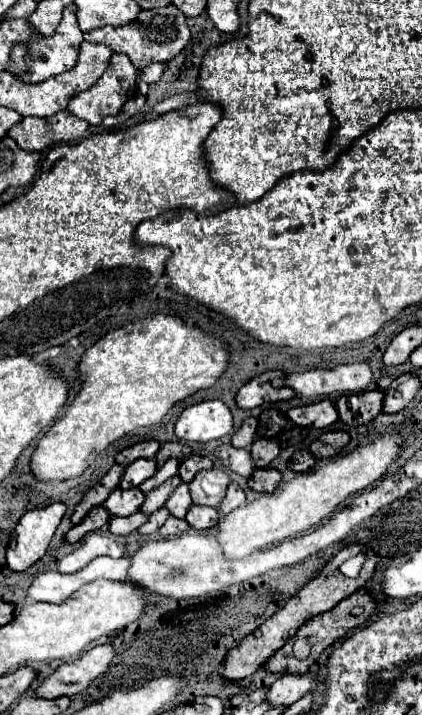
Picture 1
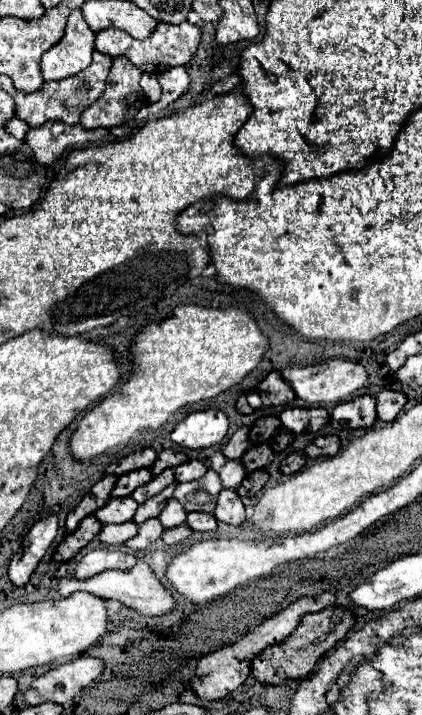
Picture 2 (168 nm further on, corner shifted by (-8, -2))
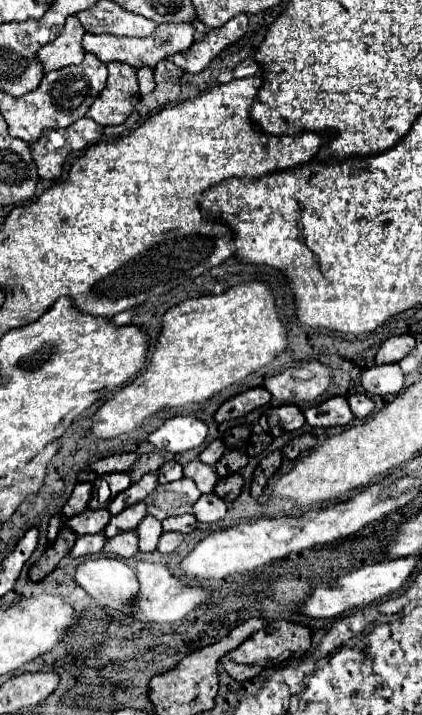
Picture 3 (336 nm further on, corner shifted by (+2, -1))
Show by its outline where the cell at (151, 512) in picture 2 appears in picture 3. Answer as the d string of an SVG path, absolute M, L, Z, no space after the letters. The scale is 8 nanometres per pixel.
M143 501L141 503L135 503L131 507L127 507L125 511L121 511L119 515L111 517L111 521L109 521L109 525L105 527L103 533L105 533L105 537L115 537L121 531L135 529L143 521L145 515L147 515L147 505Z

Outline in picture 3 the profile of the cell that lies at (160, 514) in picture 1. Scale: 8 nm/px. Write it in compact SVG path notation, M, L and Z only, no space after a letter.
M125 531L121 535L115 535L103 547L105 555L115 555L115 557L133 557L137 551L139 551L137 531Z

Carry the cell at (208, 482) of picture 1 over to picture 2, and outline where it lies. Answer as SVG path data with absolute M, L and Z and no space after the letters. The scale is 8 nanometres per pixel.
M207 470L203 478L195 480L195 482L185 482L185 484L177 484L173 498L181 500L185 512L205 512L211 514L215 510L217 504L217 496L223 490L219 474L215 474L213 470Z

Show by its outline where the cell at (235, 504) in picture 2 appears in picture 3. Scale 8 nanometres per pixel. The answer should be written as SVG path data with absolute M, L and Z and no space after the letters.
M207 493L193 505L193 515L201 523L215 523L227 515L227 505L215 493Z

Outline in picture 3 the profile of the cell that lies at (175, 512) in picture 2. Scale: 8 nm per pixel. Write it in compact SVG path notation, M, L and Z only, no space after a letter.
M147 515L141 525L137 527L137 533L139 533L139 549L141 551L153 551L157 547L157 539L159 535L163 533L163 527L161 527L161 521L155 519L153 515Z

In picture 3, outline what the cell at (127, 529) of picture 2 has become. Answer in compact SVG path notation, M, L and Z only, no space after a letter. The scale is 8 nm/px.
M103 533L81 535L81 537L77 537L75 547L71 549L71 557L85 557L85 555L91 555L91 553L99 553L99 551L103 551L105 541L107 541L107 537Z

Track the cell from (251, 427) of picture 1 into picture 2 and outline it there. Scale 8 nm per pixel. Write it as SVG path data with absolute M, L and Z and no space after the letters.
M239 428L227 442L227 446L221 450L225 458L239 460L243 452L249 448L249 428Z

